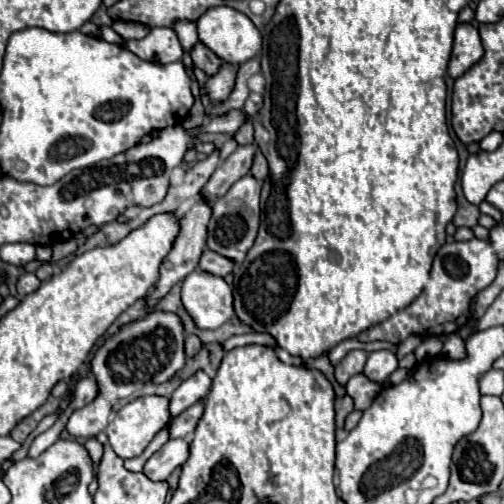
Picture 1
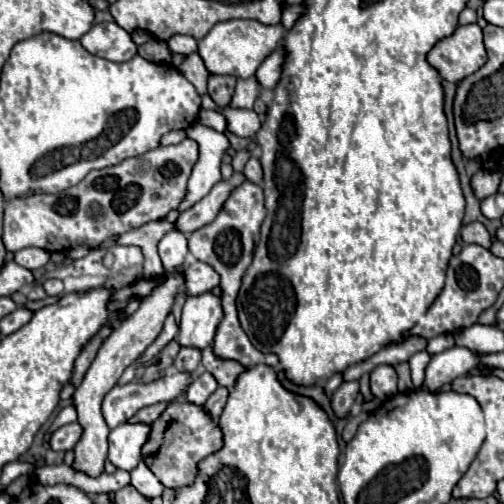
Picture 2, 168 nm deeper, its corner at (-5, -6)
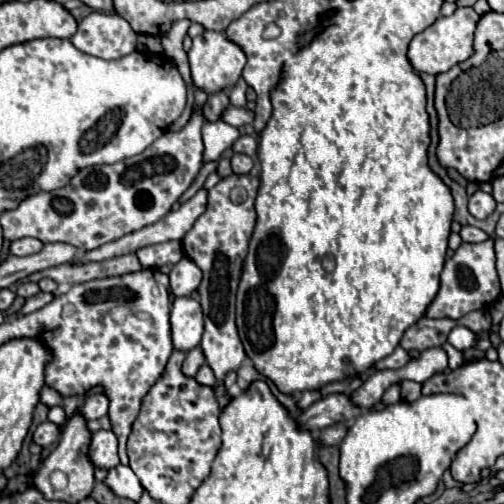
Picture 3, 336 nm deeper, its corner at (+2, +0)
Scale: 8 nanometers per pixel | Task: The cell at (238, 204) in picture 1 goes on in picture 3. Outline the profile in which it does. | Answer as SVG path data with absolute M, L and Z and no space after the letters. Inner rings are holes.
M231 174L223 178L217 186L209 190L209 204L207 210L197 218L193 228L185 234L183 250L185 254L201 268L203 280L199 284L197 291L191 295L193 299L198 299L203 308L205 316L205 332L201 340L203 354L207 358L207 364L213 368L217 376L217 398L221 408L229 404L231 394L227 392L223 380L229 370L235 370L241 366L245 360L243 344L237 334L235 326L235 294L237 294L237 284L243 272L243 262L247 256L247 244L255 228L255 196L259 190L259 178L251 174Z

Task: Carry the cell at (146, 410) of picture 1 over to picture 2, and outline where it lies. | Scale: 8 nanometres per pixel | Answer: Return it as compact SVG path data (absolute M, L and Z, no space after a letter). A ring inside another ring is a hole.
M122 422L114 430L110 430L108 460L116 468L130 472L144 458L142 446L144 442L148 442L150 432L152 428L146 422Z

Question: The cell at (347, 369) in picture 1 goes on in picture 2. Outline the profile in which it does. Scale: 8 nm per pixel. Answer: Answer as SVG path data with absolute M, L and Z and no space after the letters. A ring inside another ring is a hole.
M342 382L342 386L332 394L332 408L336 416L350 416L350 408L358 398L358 382Z

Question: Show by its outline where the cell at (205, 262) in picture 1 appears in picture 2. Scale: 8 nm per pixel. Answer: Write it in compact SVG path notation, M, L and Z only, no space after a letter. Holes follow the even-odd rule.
M190 260L188 266L184 268L184 276L186 276L186 290L190 294L204 294L220 286L220 276L216 274L216 270L212 270L212 266L200 260Z

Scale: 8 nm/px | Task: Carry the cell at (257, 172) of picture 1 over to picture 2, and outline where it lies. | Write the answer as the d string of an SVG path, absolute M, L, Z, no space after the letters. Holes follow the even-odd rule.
M252 156L250 160L248 160L248 164L246 164L246 168L244 168L244 176L250 180L250 182L254 182L254 184L262 184L262 176L264 176L264 172L262 172L262 166L260 166L260 160L258 160L258 156Z

